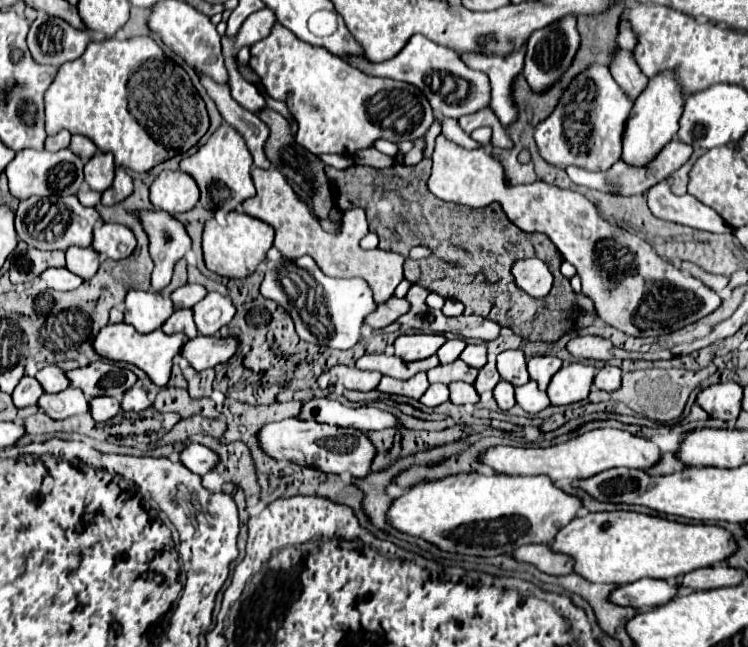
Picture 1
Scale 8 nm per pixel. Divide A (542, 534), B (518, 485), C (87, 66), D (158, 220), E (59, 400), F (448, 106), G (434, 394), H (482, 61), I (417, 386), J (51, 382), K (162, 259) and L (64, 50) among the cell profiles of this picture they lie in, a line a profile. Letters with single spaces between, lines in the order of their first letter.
A B
C
D K
E
F
G
H
I
J
L

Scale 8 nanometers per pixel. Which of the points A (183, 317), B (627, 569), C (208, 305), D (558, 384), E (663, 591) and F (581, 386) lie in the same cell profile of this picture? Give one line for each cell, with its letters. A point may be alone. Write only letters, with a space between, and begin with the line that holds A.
A
B
C
D F
E

